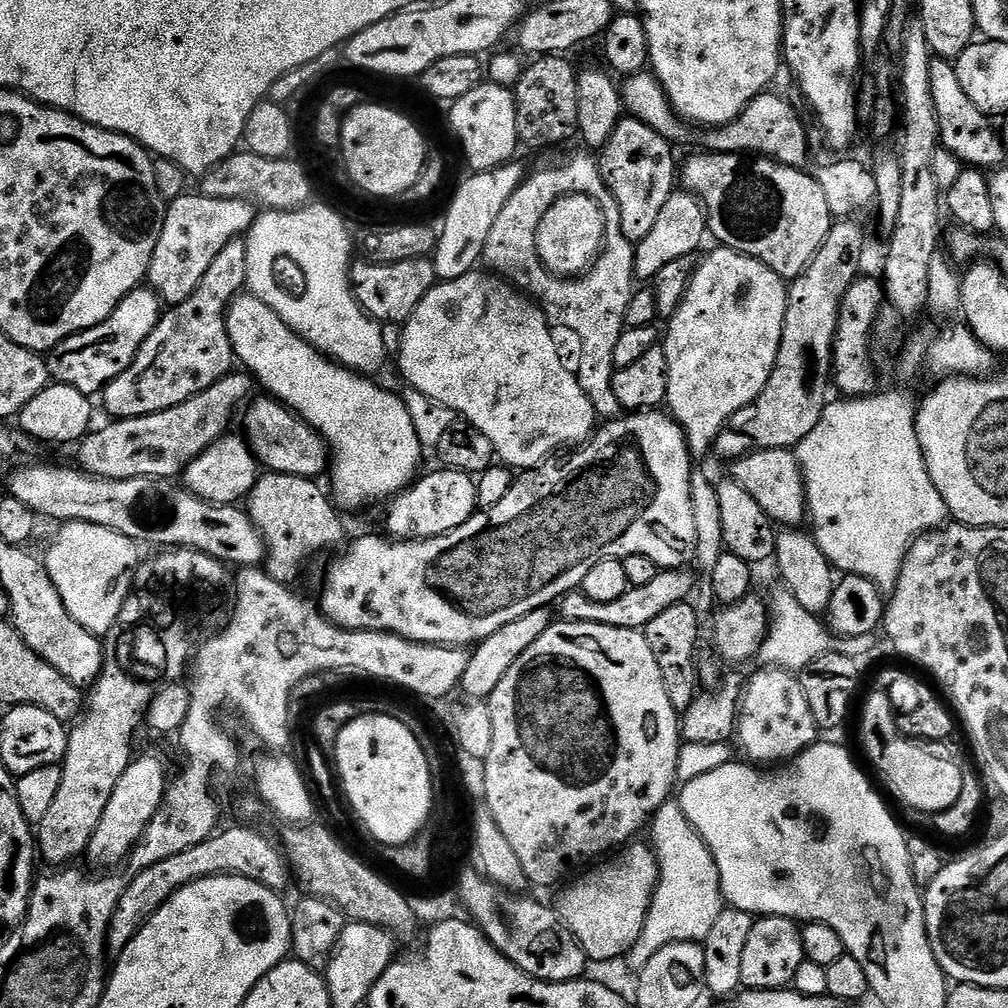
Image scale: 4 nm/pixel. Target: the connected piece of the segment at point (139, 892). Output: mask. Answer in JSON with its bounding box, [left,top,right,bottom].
[107,826,290,954]

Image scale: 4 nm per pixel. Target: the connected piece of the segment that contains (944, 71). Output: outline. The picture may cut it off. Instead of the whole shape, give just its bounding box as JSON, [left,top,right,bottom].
[930,58,1006,170]

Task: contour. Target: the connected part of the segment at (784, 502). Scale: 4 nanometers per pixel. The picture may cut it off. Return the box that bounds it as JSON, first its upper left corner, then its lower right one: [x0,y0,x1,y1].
[730,448,805,528]

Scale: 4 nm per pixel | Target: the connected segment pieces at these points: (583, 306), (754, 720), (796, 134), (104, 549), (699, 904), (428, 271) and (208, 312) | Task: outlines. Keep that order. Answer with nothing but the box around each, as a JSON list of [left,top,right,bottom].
[[483,150,635,422],[734,666,818,766],[699,90,808,169],[46,520,142,634],[626,803,726,970],[348,258,438,326],[102,239,247,420]]

